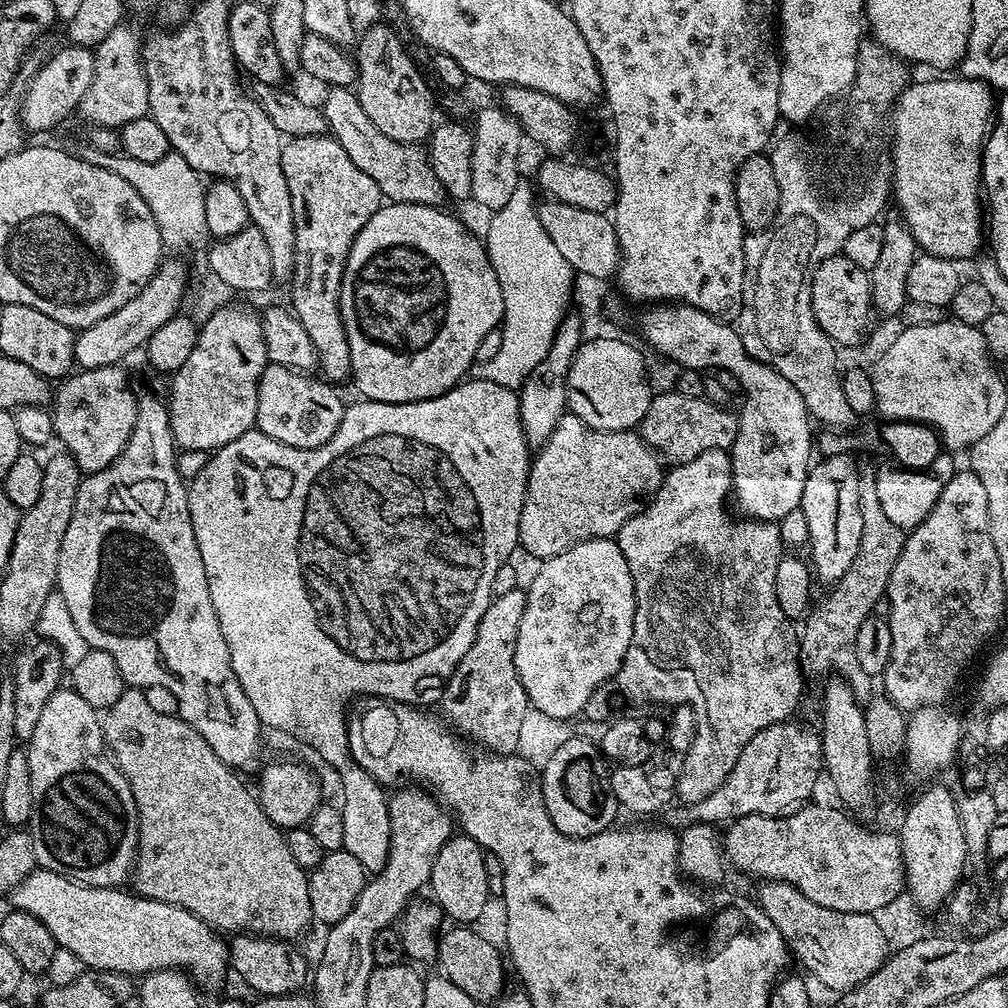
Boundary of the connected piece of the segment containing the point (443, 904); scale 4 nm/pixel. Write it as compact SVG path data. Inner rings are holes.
M454 834L438 850L438 858L434 861L434 870L430 881L434 904L445 917L448 916L460 926L472 926L476 919L488 908L490 897L486 886L485 851L478 841L463 834Z

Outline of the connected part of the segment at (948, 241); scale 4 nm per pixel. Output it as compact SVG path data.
M955 78L956 80L924 80L921 84L909 83L902 95L896 100L896 107L890 117L892 126L892 142L890 155L892 157L891 191L894 193L894 204L900 207L899 215L904 224L910 230L910 234L916 240L917 249L923 250L929 256L946 258L957 262L965 262L980 248L980 243L985 243L986 232L980 229L980 198L982 202L982 145L986 139L986 133L990 128L990 121L994 116L993 89L982 80L970 80L967 78Z

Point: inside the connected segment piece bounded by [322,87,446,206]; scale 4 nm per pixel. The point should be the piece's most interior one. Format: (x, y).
(402, 172)

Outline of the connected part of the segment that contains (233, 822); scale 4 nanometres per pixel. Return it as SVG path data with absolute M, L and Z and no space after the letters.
M125 687L122 698L102 716L107 751L130 782L140 815L136 862L130 877L135 895L178 906L224 934L245 932L295 941L314 917L308 872L290 855L287 835L266 818L253 789L251 792L239 780L241 777L210 750L206 738L179 715L159 712L148 696L147 691Z

